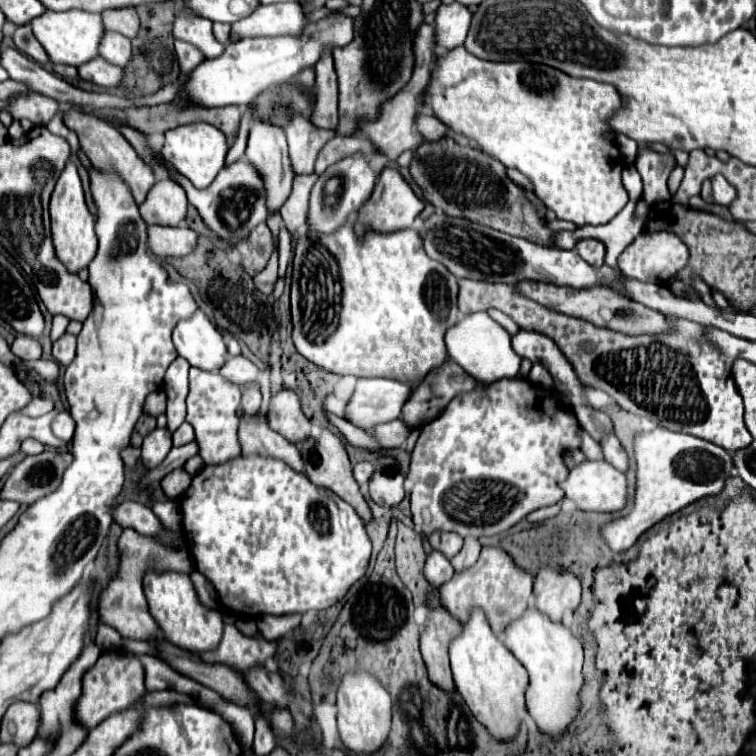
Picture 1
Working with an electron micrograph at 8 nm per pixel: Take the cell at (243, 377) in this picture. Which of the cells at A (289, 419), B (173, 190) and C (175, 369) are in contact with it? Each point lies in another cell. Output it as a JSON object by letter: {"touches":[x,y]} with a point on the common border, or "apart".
{"A":"apart","B":"apart","C":"apart"}

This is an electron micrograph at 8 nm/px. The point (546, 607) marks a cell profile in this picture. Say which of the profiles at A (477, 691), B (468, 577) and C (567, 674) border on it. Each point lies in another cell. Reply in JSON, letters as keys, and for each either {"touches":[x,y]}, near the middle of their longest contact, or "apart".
{"A":"apart","B":{"touches":[532,590]},"C":{"touches":[546,615]}}

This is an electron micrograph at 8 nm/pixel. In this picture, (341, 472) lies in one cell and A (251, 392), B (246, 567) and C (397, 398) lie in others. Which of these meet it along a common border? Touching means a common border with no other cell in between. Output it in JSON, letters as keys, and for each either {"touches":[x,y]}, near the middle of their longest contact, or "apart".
{"A":"apart","B":{"touches":[336,495]},"C":"apart"}

